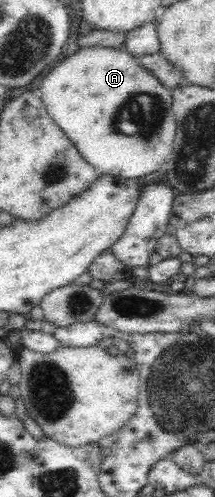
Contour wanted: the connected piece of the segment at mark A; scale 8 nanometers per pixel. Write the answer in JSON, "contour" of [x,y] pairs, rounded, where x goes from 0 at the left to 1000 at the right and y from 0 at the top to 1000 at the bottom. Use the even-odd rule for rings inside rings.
{"contour":[[[460,91],[386,95],[312,119],[274,121],[265,135],[247,135],[219,155],[205,153],[172,185],[237,239],[312,268],[395,324],[465,350],[647,360],[758,336],[809,298],[823,254],[800,217],[800,179],[767,175],[721,151],[656,135],[633,119],[637,113],[577,97]]]}

